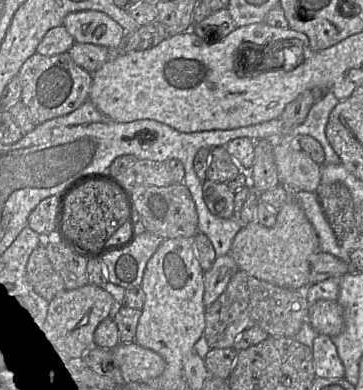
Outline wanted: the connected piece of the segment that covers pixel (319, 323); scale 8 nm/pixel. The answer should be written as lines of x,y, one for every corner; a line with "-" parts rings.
316,301
309,306
307,321
317,334
334,337
344,328
343,308
338,301

